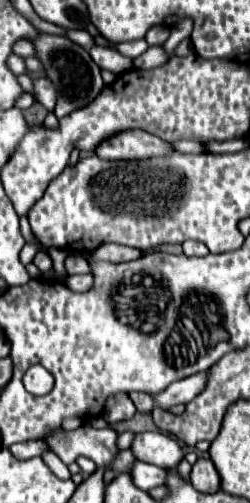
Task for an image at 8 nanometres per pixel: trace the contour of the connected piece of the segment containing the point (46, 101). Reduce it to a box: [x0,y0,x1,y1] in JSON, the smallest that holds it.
[32,76,56,112]

